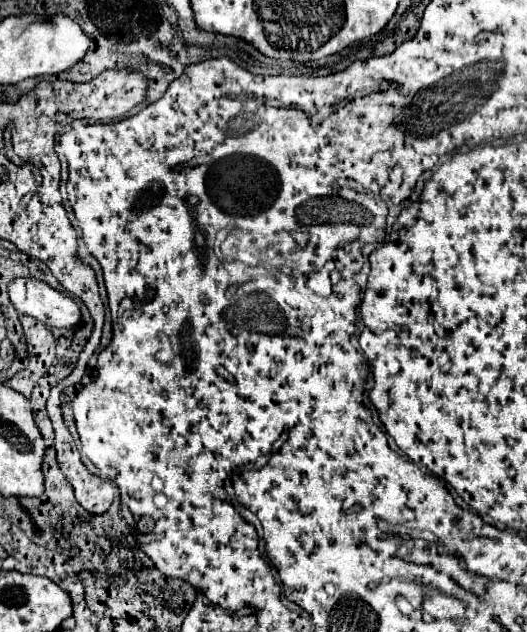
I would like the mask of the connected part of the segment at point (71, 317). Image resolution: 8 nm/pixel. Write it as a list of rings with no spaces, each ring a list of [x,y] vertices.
[[[19,277],[13,279],[7,287],[11,303],[17,311],[49,327],[73,329],[81,319],[77,303],[45,281],[39,281],[35,277]]]

